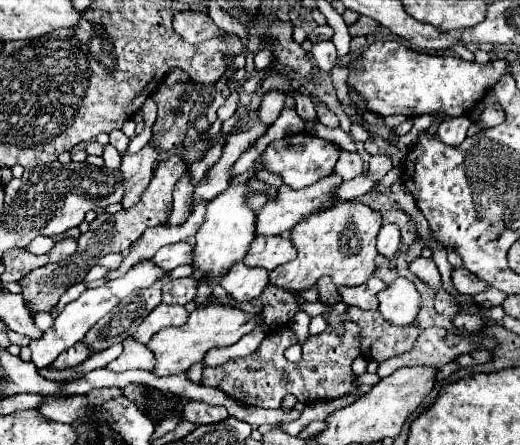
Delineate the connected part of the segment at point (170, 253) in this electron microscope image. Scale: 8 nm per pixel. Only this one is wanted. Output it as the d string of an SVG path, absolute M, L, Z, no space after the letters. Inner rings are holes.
M177 242L177 244L167 244L163 246L155 258L153 258L161 268L173 270L179 264L193 264L193 246L189 242Z

